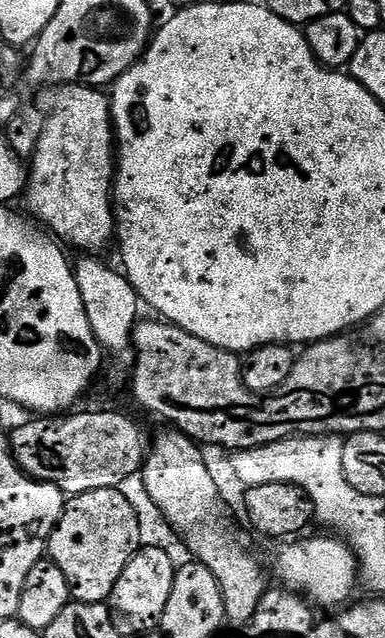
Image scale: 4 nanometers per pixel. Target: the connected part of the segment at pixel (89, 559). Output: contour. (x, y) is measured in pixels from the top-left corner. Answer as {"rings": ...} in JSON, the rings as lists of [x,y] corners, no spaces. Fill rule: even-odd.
{"rings":[[[116,488],[74,495],[64,505],[63,515],[59,517],[59,522],[47,542],[50,561],[55,562],[57,568],[61,568],[61,572],[65,572],[65,580],[69,580],[71,596],[76,602],[106,603],[121,572],[125,572],[125,564],[129,564],[131,557],[141,548],[139,514],[135,511],[134,504],[122,494],[123,492],[122,489]]]}

